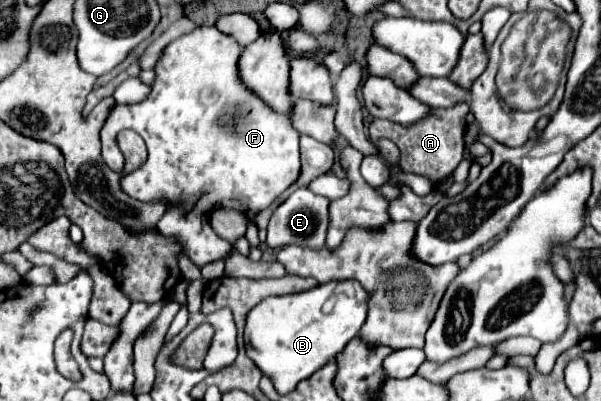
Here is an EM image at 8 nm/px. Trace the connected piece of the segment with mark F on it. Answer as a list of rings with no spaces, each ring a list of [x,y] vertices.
[[[197,26],[193,32],[189,32],[189,34],[183,34],[181,38],[177,38],[177,40],[173,40],[163,52],[161,52],[161,56],[159,56],[159,60],[157,60],[157,64],[155,64],[155,82],[151,84],[151,92],[149,92],[149,96],[141,102],[141,104],[129,104],[129,106],[113,106],[111,108],[111,112],[109,112],[109,116],[107,116],[107,120],[105,120],[105,124],[103,124],[103,128],[101,128],[101,156],[104,162],[115,172],[122,173],[124,166],[124,157],[117,145],[117,134],[121,132],[121,130],[125,130],[125,128],[131,128],[131,130],[135,130],[143,140],[145,140],[145,144],[147,144],[147,152],[149,152],[149,156],[147,156],[147,160],[145,160],[145,164],[139,168],[139,170],[135,170],[135,172],[131,172],[131,174],[127,174],[127,176],[123,176],[121,178],[121,186],[123,186],[123,190],[129,194],[129,196],[133,196],[133,198],[137,198],[137,200],[167,200],[167,202],[173,202],[173,210],[169,210],[163,218],[161,218],[161,222],[159,222],[159,232],[161,234],[165,234],[165,236],[175,236],[183,246],[185,246],[185,256],[195,264],[195,266],[199,266],[199,268],[203,268],[205,264],[209,264],[209,256],[207,256],[207,246],[209,246],[209,214],[215,210],[215,208],[237,208],[237,210],[243,210],[243,212],[247,212],[249,216],[253,216],[255,212],[259,212],[259,210],[263,210],[263,208],[267,208],[283,190],[287,190],[295,180],[297,180],[297,176],[299,176],[299,168],[301,168],[301,162],[299,162],[299,134],[297,134],[297,130],[293,130],[293,126],[291,126],[291,122],[289,122],[289,116],[279,116],[277,112],[273,112],[273,110],[269,110],[257,96],[253,96],[253,94],[249,94],[249,90],[245,90],[243,86],[241,86],[241,82],[237,82],[237,58],[239,58],[239,52],[241,52],[241,46],[237,44],[237,42],[233,42],[233,38],[229,38],[229,36],[225,36],[225,34],[221,34],[215,26]]]

